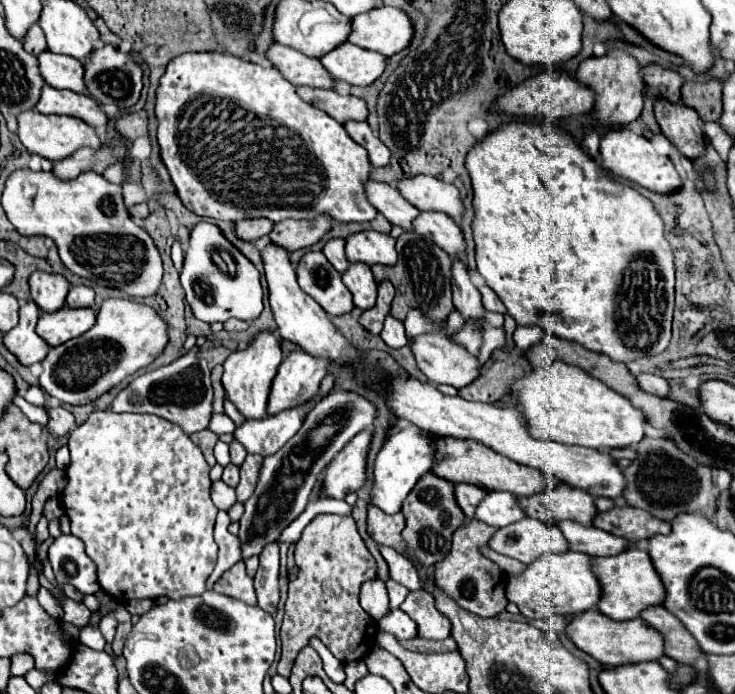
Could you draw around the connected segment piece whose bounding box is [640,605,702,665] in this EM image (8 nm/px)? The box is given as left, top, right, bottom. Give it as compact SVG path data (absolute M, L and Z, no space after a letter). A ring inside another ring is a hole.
M648 607L644 613L640 613L640 617L664 637L664 653L676 663L694 665L696 657L702 655L700 649L696 649L696 641L688 637L684 625L680 625L680 621L676 621L676 617L672 617L672 613L668 613L664 607Z

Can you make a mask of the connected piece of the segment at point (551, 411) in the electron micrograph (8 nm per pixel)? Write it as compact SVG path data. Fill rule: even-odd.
M556 361L548 369L532 371L512 389L516 403L528 421L528 431L538 439L552 439L564 445L580 445L588 449L624 449L638 445L644 437L646 415L634 407L624 395L612 391L598 379Z

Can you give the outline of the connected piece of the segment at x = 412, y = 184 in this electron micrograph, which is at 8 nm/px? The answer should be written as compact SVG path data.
M420 175L404 179L396 187L420 211L438 211L448 217L464 215L460 191L454 185L446 185L436 177Z

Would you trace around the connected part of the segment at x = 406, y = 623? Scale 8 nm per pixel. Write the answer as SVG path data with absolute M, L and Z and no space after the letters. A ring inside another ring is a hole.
M394 609L380 621L380 629L392 633L396 639L414 639L416 637L416 623L400 609Z

